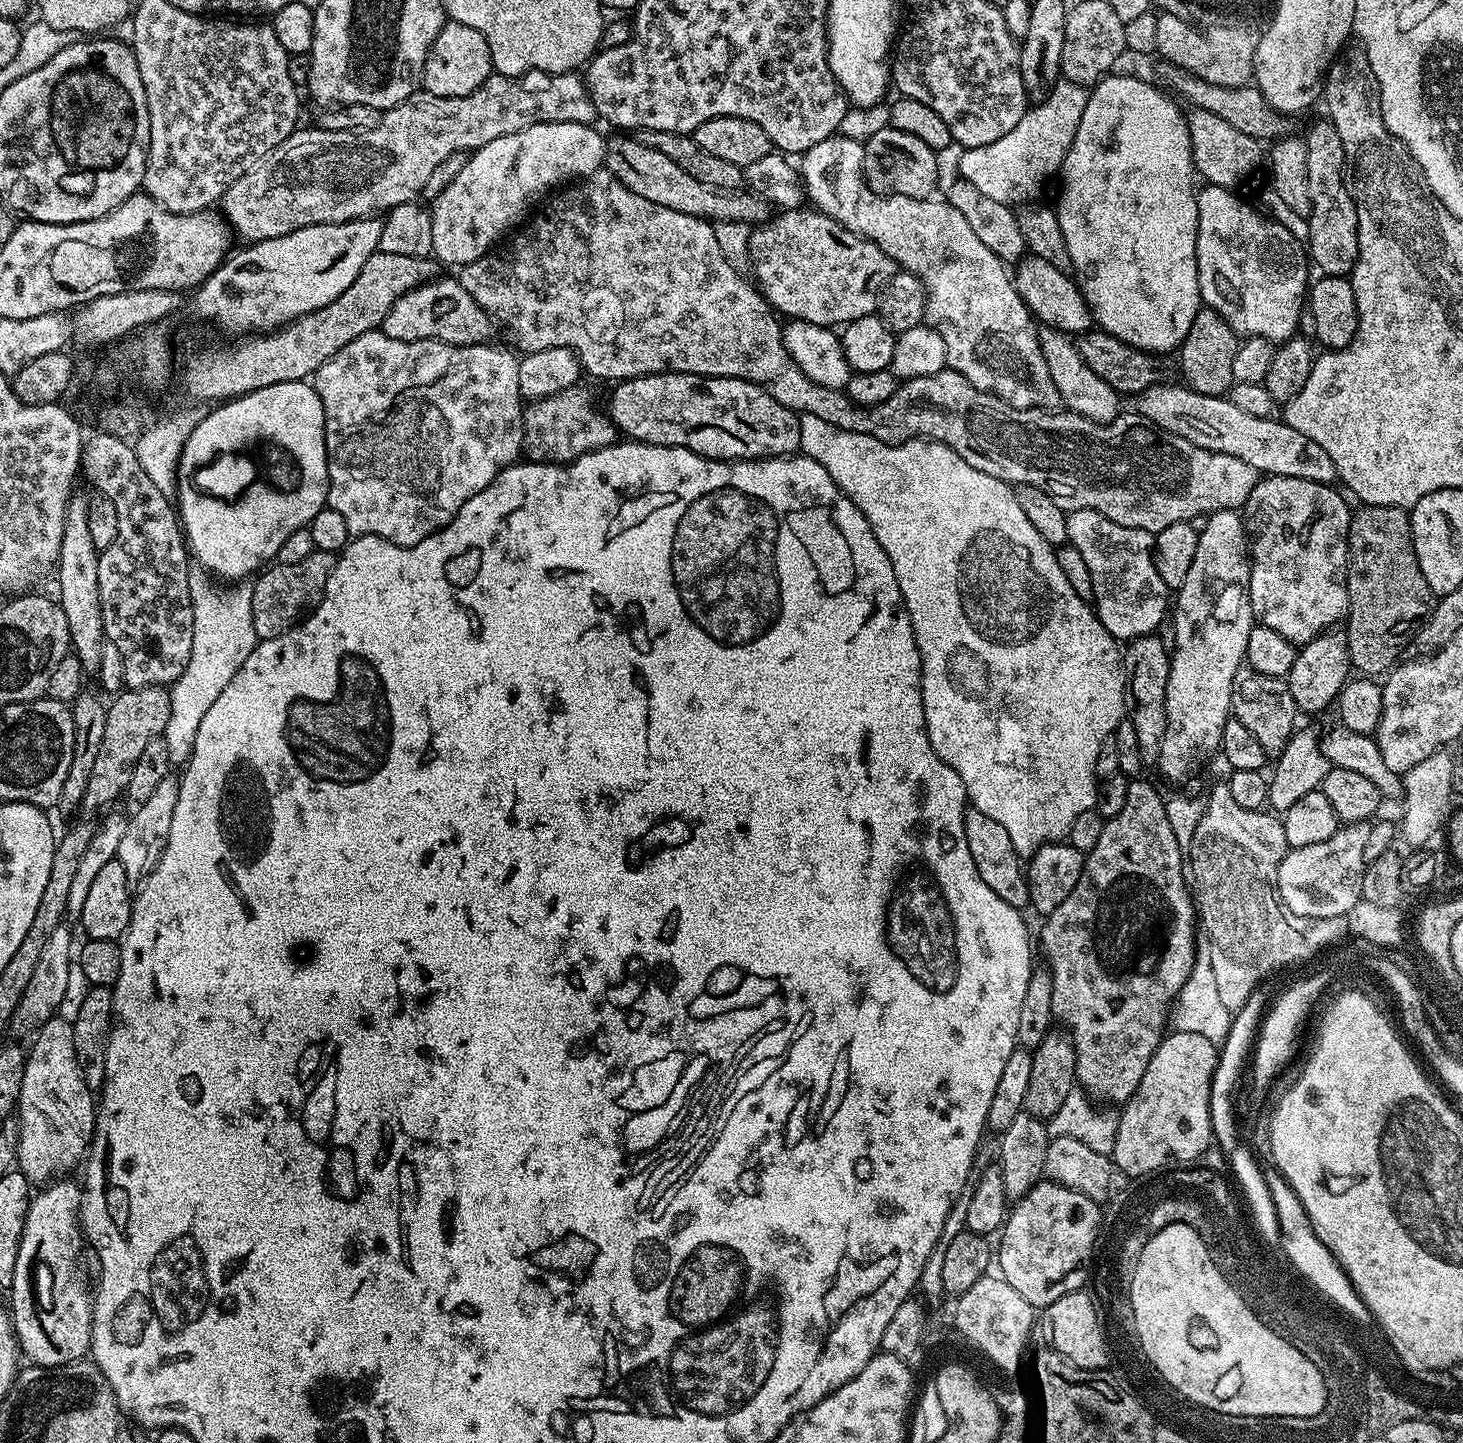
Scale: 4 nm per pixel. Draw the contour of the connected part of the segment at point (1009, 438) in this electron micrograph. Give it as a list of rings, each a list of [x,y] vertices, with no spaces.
[[[607,170],[583,177],[579,182],[560,191],[557,191],[547,201],[548,205],[545,203],[519,229],[520,233],[517,231],[507,241],[508,245],[505,243],[489,252],[488,255],[463,265],[458,273],[460,285],[470,294],[470,298],[474,298],[474,302],[478,302],[478,306],[482,306],[482,310],[488,312],[499,327],[501,324],[502,327],[508,328],[509,334],[512,335],[513,342],[511,341],[511,343],[521,353],[527,354],[547,348],[568,348],[580,359],[581,369],[587,375],[589,372],[590,375],[597,376],[600,380],[612,380],[611,382],[633,380],[635,376],[653,376],[659,372],[685,372],[695,376],[729,376],[739,380],[749,380],[767,390],[774,399],[782,402],[782,406],[786,406],[791,412],[817,416],[822,418],[822,422],[830,422],[830,426],[838,426],[842,430],[870,434],[883,444],[905,444],[908,440],[933,440],[939,444],[945,444],[950,446],[950,450],[954,450],[954,454],[958,454],[958,458],[966,458],[966,462],[970,462],[970,466],[974,466],[974,470],[982,470],[982,474],[990,474],[1013,486],[1021,484],[1038,486],[1038,490],[1048,492],[1051,496],[1056,497],[1061,505],[1067,506],[1069,509],[1098,510],[1098,514],[1106,514],[1106,518],[1110,518],[1110,522],[1118,522],[1118,526],[1130,526],[1153,534],[1166,530],[1166,526],[1174,526],[1174,522],[1183,520],[1192,522],[1197,519],[1195,516],[1203,517],[1205,514],[1221,512],[1227,508],[1236,510],[1241,507],[1239,504],[1242,506],[1248,504],[1248,499],[1258,479],[1254,466],[1246,466],[1246,462],[1242,462],[1242,458],[1230,458],[1230,454],[1196,448],[1186,438],[1178,438],[1174,434],[1162,430],[1157,424],[1152,424],[1135,410],[1125,411],[1123,414],[1115,416],[1108,424],[1096,424],[1093,420],[1077,416],[1076,413],[1067,410],[1015,408],[1002,402],[1002,398],[998,398],[994,394],[978,390],[970,382],[966,382],[966,378],[962,378],[962,374],[958,374],[947,366],[938,374],[926,374],[922,378],[903,381],[896,387],[894,394],[890,394],[890,398],[886,398],[886,402],[878,402],[878,406],[860,408],[857,404],[853,404],[847,391],[818,386],[818,382],[814,382],[810,378],[806,378],[806,374],[802,374],[802,370],[798,368],[798,362],[794,362],[794,358],[790,358],[790,354],[786,350],[782,324],[777,313],[765,300],[760,288],[751,279],[743,280],[740,277],[743,275],[724,257],[722,246],[718,246],[716,229],[707,219],[667,209],[666,206],[650,202],[649,199],[638,198],[638,194],[634,194],[634,190],[622,186],[619,178]]]

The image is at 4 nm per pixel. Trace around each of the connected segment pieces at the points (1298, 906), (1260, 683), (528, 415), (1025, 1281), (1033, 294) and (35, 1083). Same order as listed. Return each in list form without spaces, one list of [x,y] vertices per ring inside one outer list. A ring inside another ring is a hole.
[[[1367,823],[1344,824],[1337,827],[1326,842],[1314,842],[1314,846],[1289,848],[1276,871],[1276,891],[1281,904],[1294,916],[1306,918],[1344,918],[1353,911],[1361,897],[1362,878],[1366,861],[1366,838],[1370,838]]]
[[[1242,666],[1238,674],[1234,674],[1231,715],[1242,722],[1242,726],[1246,726],[1246,730],[1250,730],[1254,738],[1258,738],[1258,746],[1262,746],[1266,754],[1278,754],[1297,727],[1298,709],[1288,689],[1287,679],[1258,674],[1258,670]]]
[[[584,386],[567,388],[541,400],[531,401],[524,409],[524,452],[527,459],[542,464],[568,464],[582,454],[596,452],[617,443],[618,429],[603,411],[596,409]]]
[[[1039,1182],[1027,1194],[1015,1201],[999,1229],[1000,1270],[999,1275],[1014,1288],[1036,1310],[1047,1309],[1049,1304],[1058,1302],[1071,1292],[1079,1292],[1090,1280],[1090,1273],[1082,1267],[1088,1261],[1088,1248],[1091,1247],[1092,1230],[1095,1228],[1096,1212],[1086,1194],[1070,1190],[1061,1184]]]
[[[1028,254],[1015,265],[1014,283],[1022,302],[1043,327],[1056,328],[1060,332],[1069,334],[1083,334],[1093,327],[1092,310],[1084,300],[1079,283],[1067,271],[1056,269],[1042,258]]]
[[[55,1015],[47,1020],[34,1033],[36,1041],[32,1049],[27,1049],[24,1058],[24,1073],[22,1074],[22,1094],[18,1105],[18,1123],[20,1126],[20,1141],[16,1151],[18,1170],[26,1177],[29,1185],[44,1186],[49,1182],[64,1178],[76,1163],[85,1159],[96,1130],[97,1101],[93,1089],[86,1086],[82,1078],[82,1070],[78,1066],[78,1058],[74,1054],[74,1030],[72,1021],[64,1020]]]

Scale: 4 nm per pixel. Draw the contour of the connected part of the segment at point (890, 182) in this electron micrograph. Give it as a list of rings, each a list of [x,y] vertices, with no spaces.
[[[889,126],[863,141],[863,146],[864,174],[868,183],[881,194],[927,200],[935,193],[932,191],[940,180],[938,153],[926,146],[922,138],[914,138],[914,134],[906,134],[906,130]]]

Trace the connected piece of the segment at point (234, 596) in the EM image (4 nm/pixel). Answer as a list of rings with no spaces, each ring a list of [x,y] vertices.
[[[199,566],[189,571],[187,585],[190,586],[190,602],[194,610],[194,646],[186,670],[171,685],[170,721],[163,735],[168,744],[170,763],[174,766],[187,763],[206,710],[210,710],[218,694],[230,686],[230,678],[238,674],[242,662],[250,658],[258,643],[252,613],[252,584],[236,582],[216,588],[215,583],[217,581]]]

